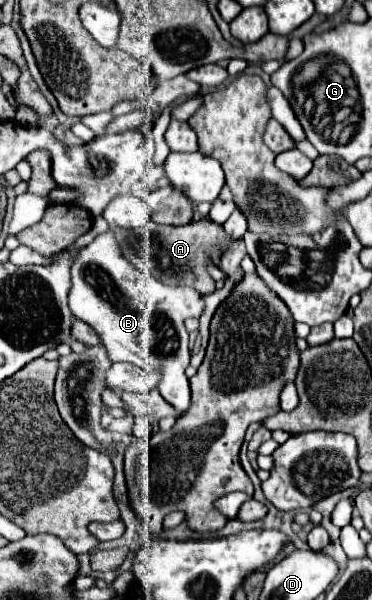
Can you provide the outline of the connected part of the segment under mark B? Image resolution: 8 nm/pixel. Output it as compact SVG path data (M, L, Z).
M112 230L96 236L88 246L84 246L70 266L70 294L68 306L74 318L86 322L98 334L106 354L112 362L130 362L144 370L156 370L162 374L158 384L158 392L166 402L170 402L176 410L186 412L192 404L190 400L190 386L184 374L184 368L190 362L190 348L188 348L188 332L184 328L186 318L200 318L204 310L204 298L192 288L186 286L166 286L150 274L136 270L120 252L120 246L114 240Z

